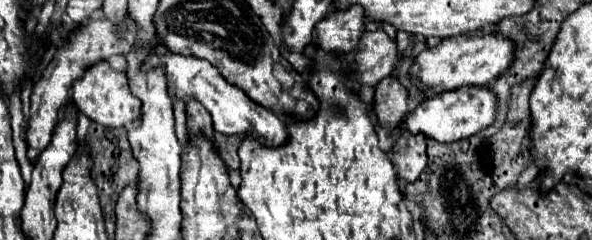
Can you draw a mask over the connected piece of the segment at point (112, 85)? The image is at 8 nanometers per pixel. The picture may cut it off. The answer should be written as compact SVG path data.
M101 61L85 71L85 75L73 83L73 97L77 109L91 121L105 127L127 127L141 115L141 101L129 91L129 79L125 73L115 71L107 61Z

